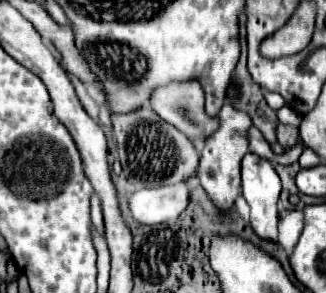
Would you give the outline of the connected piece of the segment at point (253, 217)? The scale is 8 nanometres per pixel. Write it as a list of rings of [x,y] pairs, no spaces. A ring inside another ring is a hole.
[[[248,152],[242,158],[242,194],[250,206],[250,226],[262,240],[278,242],[278,210],[276,202],[280,196],[280,178],[270,162],[258,158],[256,154]]]

